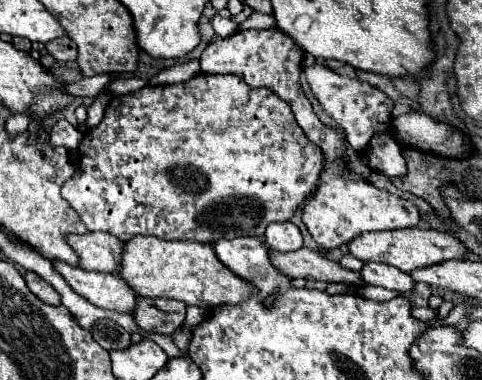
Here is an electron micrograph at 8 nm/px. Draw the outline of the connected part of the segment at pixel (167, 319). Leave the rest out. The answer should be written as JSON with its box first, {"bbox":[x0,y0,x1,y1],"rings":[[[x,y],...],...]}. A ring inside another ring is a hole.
{"bbox":[131,297,185,335],"rings":[[[139,297],[131,315],[139,329],[147,333],[171,335],[175,329],[179,329],[185,319],[185,305],[175,299]]]}

